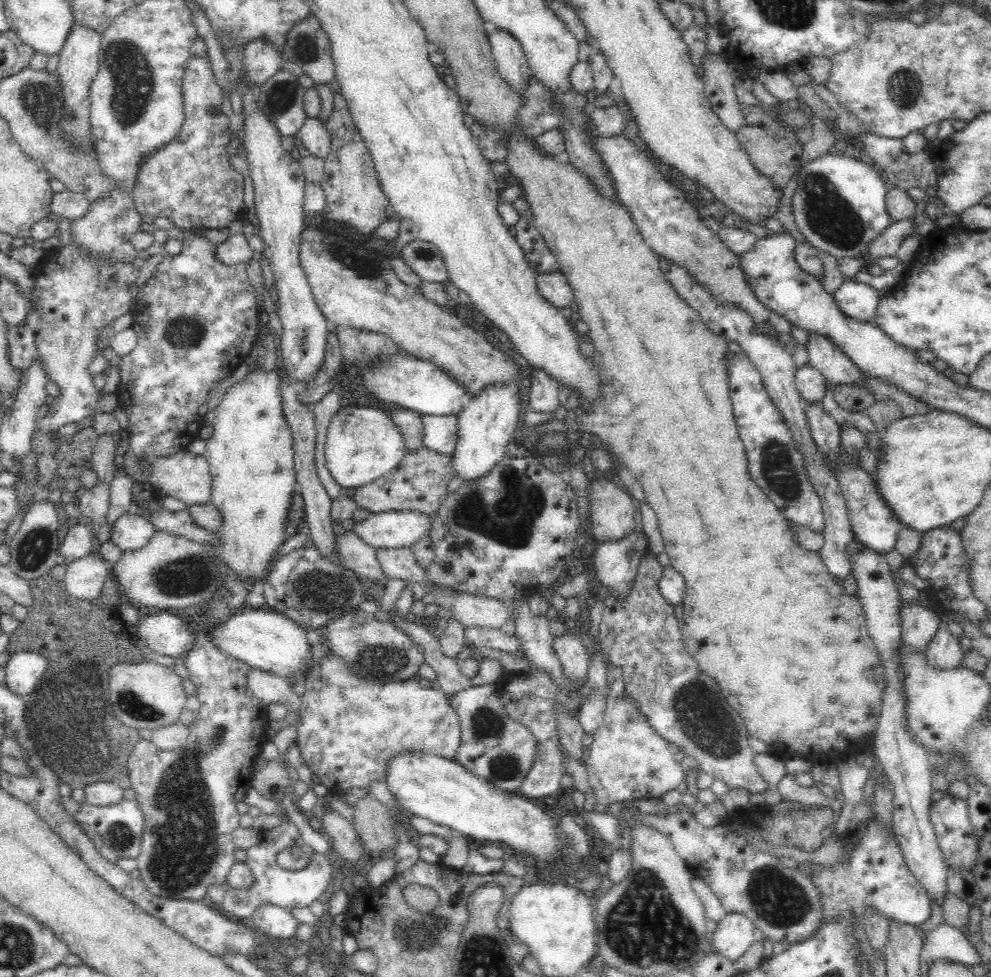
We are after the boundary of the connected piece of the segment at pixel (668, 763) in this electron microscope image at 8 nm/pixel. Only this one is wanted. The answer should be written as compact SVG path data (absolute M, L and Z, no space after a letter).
M625 688L622 696L608 696L603 723L593 732L592 739L584 765L592 794L598 801L596 811L607 812L608 804L626 800L662 799L665 793L686 782L683 748L668 742L651 727L648 717L639 711Z

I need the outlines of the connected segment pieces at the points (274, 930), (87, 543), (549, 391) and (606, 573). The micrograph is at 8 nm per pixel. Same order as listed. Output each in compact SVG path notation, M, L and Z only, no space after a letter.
M262 905L250 916L249 924L255 925L265 937L290 939L295 936L298 922L289 909Z
M78 523L72 528L64 528L61 539L59 553L64 564L97 553L98 546L86 525Z
M536 370L531 379L528 404L532 411L554 414L559 404L560 385L546 372Z
M634 530L632 534L620 540L604 540L597 545L594 554L594 570L596 570L596 582L600 582L610 590L611 594L618 598L626 598L633 588L632 580L637 575L642 557L648 553L649 542L643 532Z

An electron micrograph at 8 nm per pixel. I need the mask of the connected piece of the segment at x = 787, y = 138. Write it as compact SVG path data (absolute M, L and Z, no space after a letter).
M741 104L740 109L744 115L744 124L738 130L732 130L740 145L744 147L750 163L756 167L760 175L764 175L772 187L782 189L788 184L788 180L794 176L803 147L796 141L796 133L790 129L784 129L778 121L774 121L769 113L762 107L746 106Z

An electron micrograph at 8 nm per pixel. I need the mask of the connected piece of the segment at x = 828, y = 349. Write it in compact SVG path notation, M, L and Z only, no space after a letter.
M809 333L805 346L808 364L816 368L833 386L846 384L865 387L865 374L853 364L853 360L824 335Z

